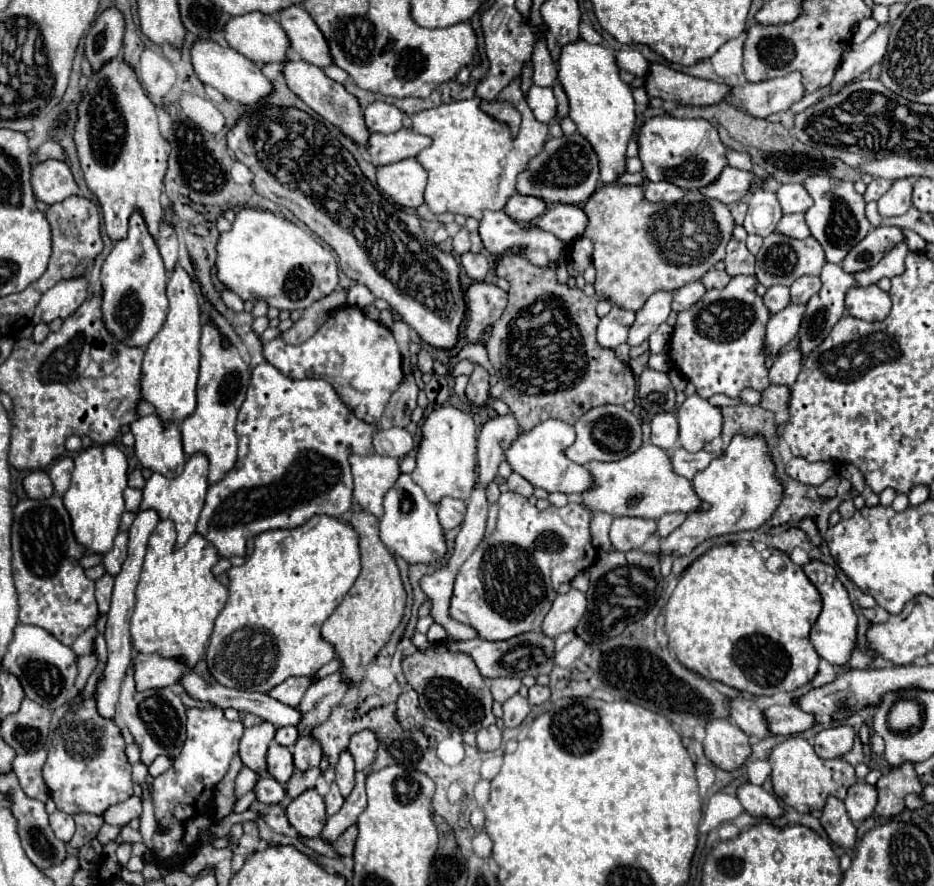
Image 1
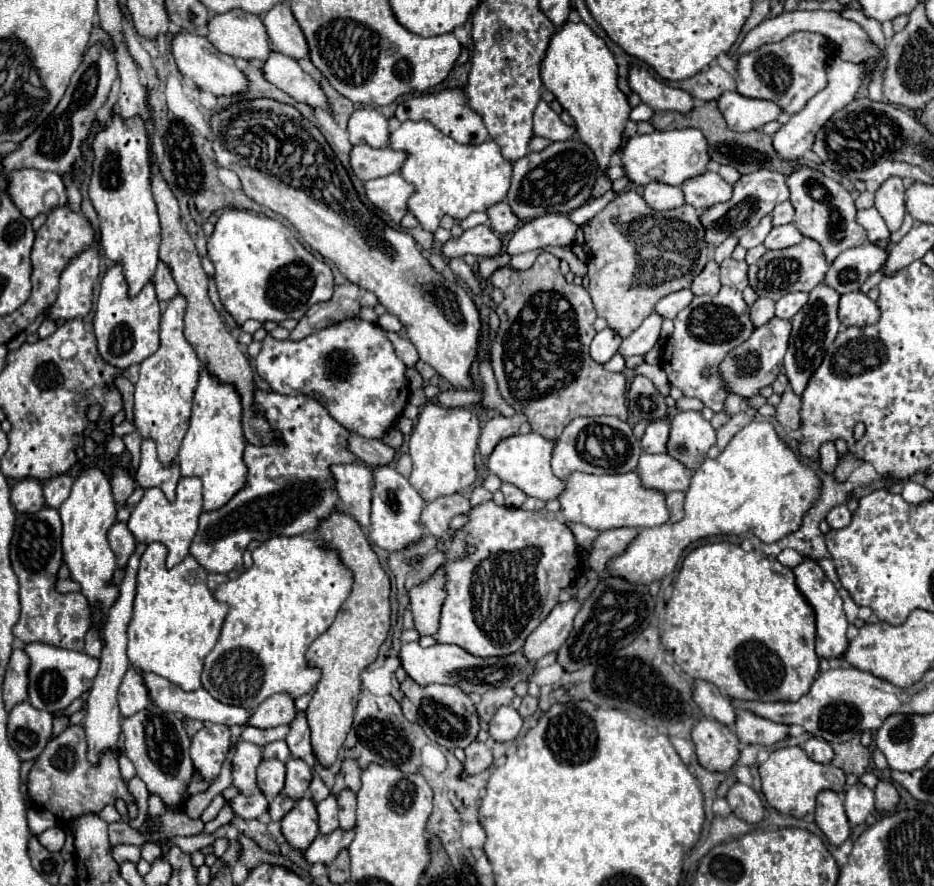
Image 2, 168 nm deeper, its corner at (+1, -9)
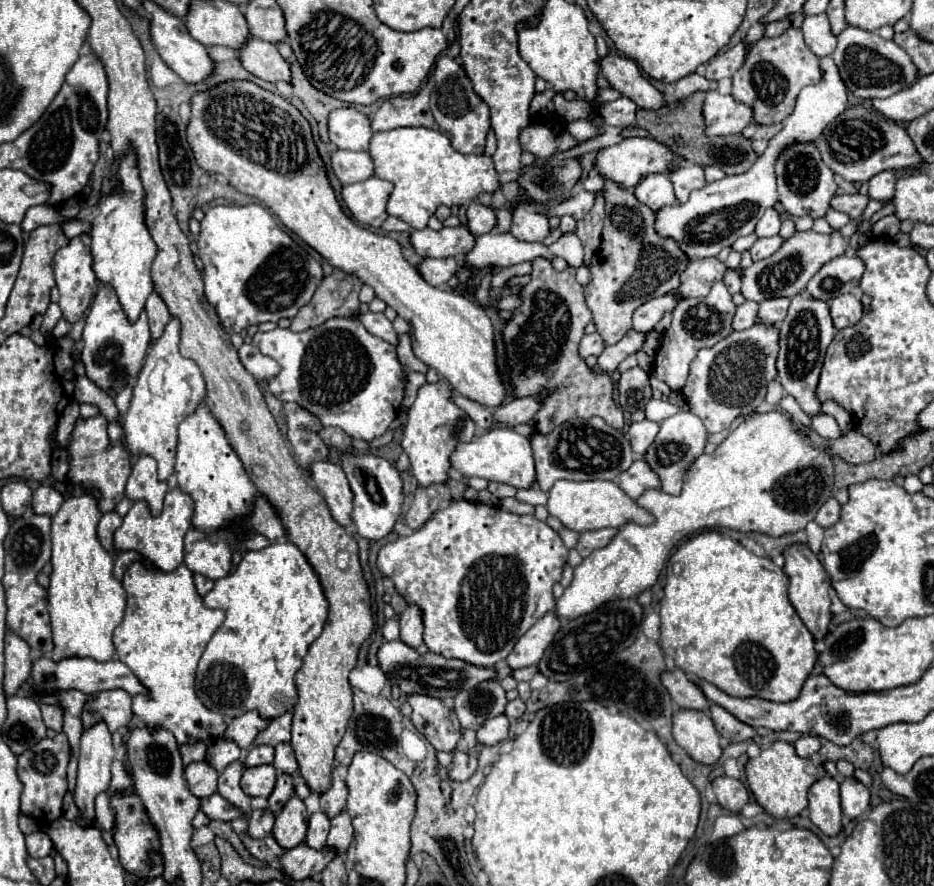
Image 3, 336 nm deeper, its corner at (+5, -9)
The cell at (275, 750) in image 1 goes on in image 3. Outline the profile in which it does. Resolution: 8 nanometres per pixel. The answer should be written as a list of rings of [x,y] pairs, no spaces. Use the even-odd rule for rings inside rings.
[[[272,764],[246,768],[244,774],[242,774],[242,780],[240,780],[240,786],[248,796],[264,796],[264,798],[268,798],[270,792],[274,790],[276,776],[278,776],[278,772],[276,772],[276,768]]]

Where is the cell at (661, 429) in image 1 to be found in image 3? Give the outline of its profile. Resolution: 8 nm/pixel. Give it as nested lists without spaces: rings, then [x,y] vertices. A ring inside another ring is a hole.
[[[642,420],[642,422],[632,422],[630,424],[630,444],[632,444],[632,450],[638,452],[638,454],[646,454],[648,446],[654,442],[656,434],[658,434],[658,424],[652,422],[652,420]]]

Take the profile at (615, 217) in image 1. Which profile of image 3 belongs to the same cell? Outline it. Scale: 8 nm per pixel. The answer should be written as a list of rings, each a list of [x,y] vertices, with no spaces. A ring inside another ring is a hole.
[[[606,180],[602,192],[606,198],[602,244],[592,258],[592,282],[584,288],[584,294],[586,304],[592,310],[596,332],[606,346],[612,346],[632,328],[632,312],[640,304],[680,286],[680,274],[690,260],[674,240],[656,234],[654,212],[636,200],[634,190]]]

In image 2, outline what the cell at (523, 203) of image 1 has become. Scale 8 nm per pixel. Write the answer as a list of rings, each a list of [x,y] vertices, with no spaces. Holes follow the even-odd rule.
[[[506,200],[490,206],[486,212],[488,212],[488,216],[490,216],[490,222],[492,222],[490,226],[492,226],[492,230],[498,232],[498,234],[508,234],[508,232],[512,232],[512,230],[520,224],[518,216],[514,216],[514,212],[512,212],[512,208],[508,206]]]

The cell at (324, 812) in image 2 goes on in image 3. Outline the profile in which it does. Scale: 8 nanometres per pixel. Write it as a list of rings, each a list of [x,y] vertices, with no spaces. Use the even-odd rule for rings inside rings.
[[[322,812],[312,814],[310,820],[308,820],[308,834],[306,834],[304,844],[310,846],[310,848],[314,848],[314,850],[322,850],[326,846],[328,830],[330,830],[328,816],[322,814]]]

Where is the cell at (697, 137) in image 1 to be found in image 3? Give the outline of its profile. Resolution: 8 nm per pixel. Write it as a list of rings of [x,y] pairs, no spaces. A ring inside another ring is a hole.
[[[626,138],[614,146],[608,146],[596,154],[594,168],[604,176],[606,180],[614,180],[616,184],[624,188],[634,188],[644,176],[654,172],[668,174],[674,168],[674,154],[668,146],[652,140],[652,138]]]

